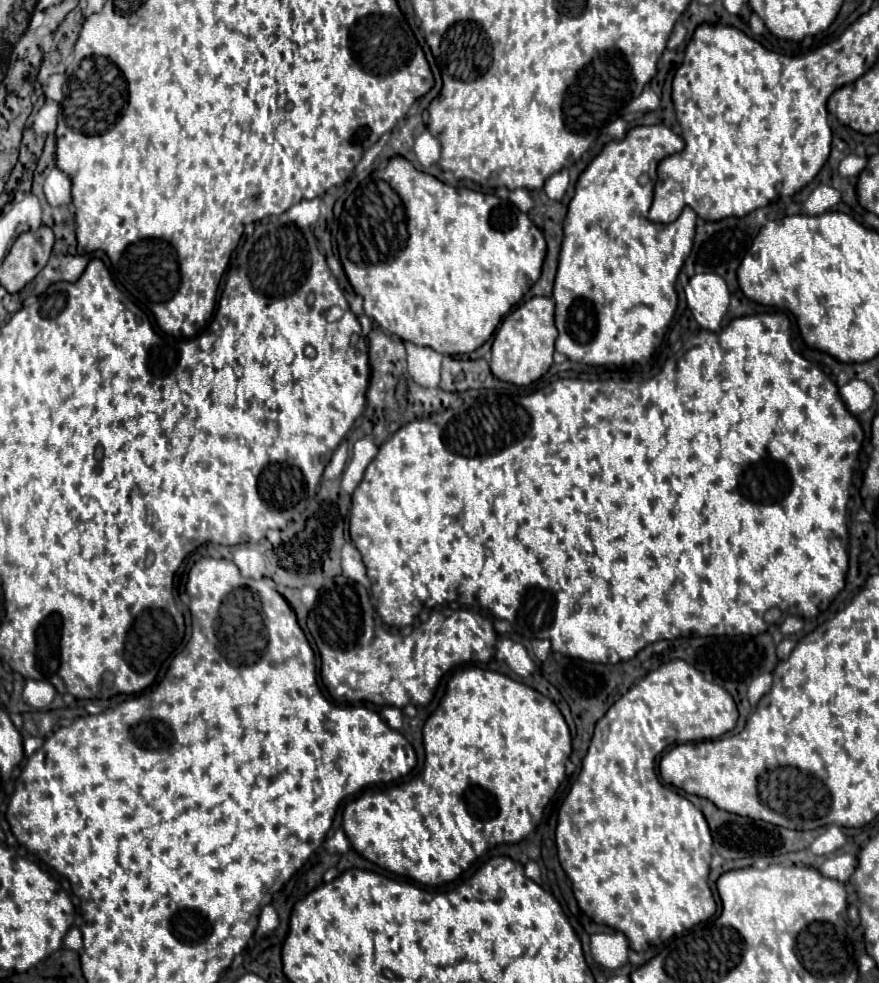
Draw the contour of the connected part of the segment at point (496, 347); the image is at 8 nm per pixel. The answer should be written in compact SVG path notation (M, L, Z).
M532 297L516 307L500 325L492 343L490 369L500 381L514 385L530 385L538 381L554 363L554 343L558 329L554 323L554 301L548 297Z

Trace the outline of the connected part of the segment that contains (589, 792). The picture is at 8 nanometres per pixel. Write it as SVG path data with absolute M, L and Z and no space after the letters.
M674 659L674 661L658 667L656 671L648 673L638 685L634 685L626 695L622 695L622 699L618 699L608 709L608 713L596 724L590 749L588 749L588 753L586 753L586 757L582 761L582 771L580 771L578 779L574 781L574 785L572 785L572 789L570 789L568 797L564 799L564 803L560 807L560 813L558 813L558 827L556 827L555 831L558 859L560 859L562 869L566 871L566 875L572 881L574 897L576 897L580 909L592 921L602 923L602 925L610 925L616 931L622 931L628 937L630 947L634 951L646 951L646 949L650 949L650 947L654 947L658 943L664 943L666 939L670 939L674 935L680 935L680 933L692 929L698 923L708 921L716 913L716 901L714 901L714 895L712 895L712 891L708 887L708 873L710 873L710 859L712 859L712 835L710 835L708 823L706 823L702 811L696 809L686 797L678 795L676 791L664 787L658 781L654 763L656 763L656 757L662 751L670 749L670 745L680 745L680 743L688 743L688 741L706 741L706 739L722 737L724 733L728 733L728 731L732 731L736 727L736 721L738 721L738 709L736 709L736 703L730 697L730 693L726 689L722 689L720 685L706 681L702 677L702 673L698 669L694 669L692 665L688 665L686 661Z

